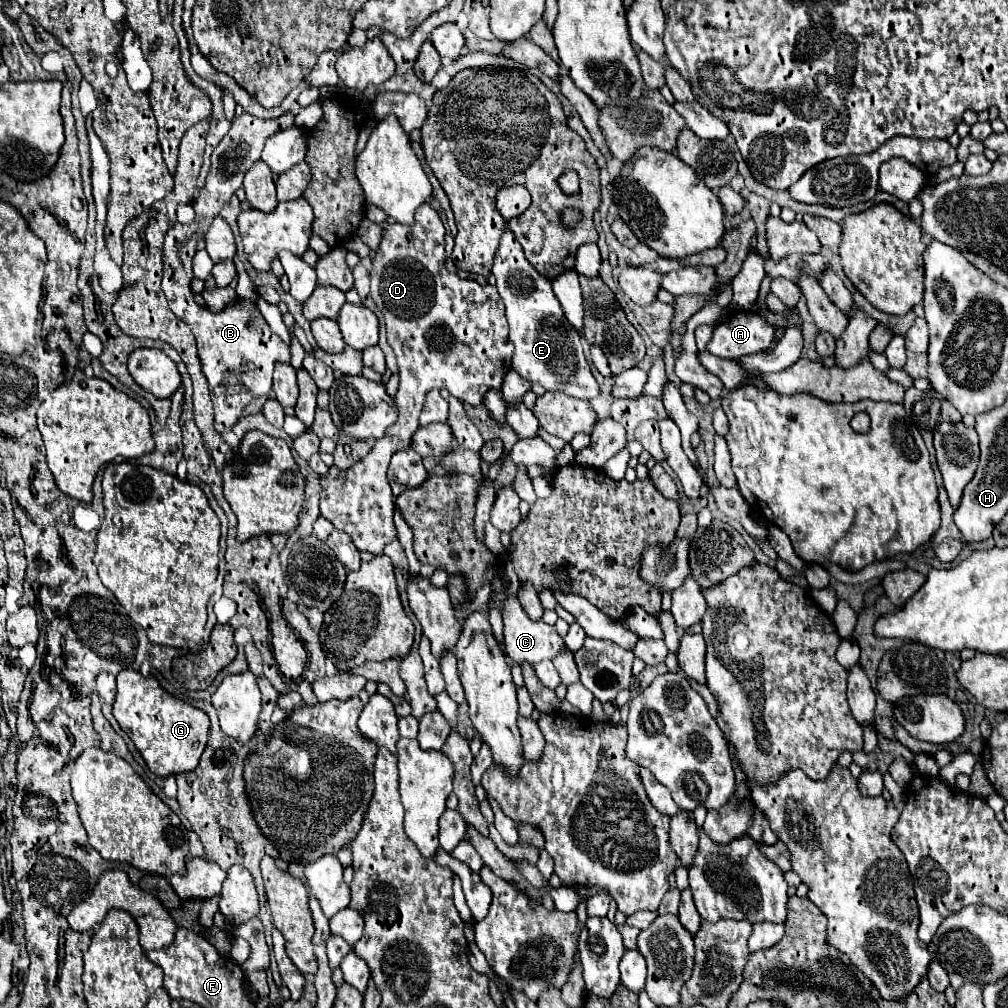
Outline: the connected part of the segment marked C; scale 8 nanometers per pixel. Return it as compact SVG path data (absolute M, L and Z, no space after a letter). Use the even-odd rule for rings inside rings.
M508 597L502 605L502 619L504 619L504 653L518 665L522 663L538 663L544 659L556 657L562 649L566 649L564 639L556 633L554 625L546 625L544 621L532 621L526 617L526 611L522 609L518 597Z

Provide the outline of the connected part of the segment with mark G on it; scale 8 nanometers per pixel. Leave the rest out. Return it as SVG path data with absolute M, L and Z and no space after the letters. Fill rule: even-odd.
M134 669L120 671L116 677L116 699L112 705L112 715L134 741L148 769L160 777L192 771L208 743L208 715L168 695L154 677L142 677ZM152 721L156 723L154 729ZM156 735L160 735L160 743L156 743Z

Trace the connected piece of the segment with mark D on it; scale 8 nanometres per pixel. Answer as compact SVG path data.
M428 203L416 209L414 219L416 219L414 225L394 223L384 229L382 243L372 259L372 269L370 269L370 279L372 279L370 293L376 307L384 313L388 345L394 349L396 359L398 359L398 369L400 369L400 387L394 399L398 405L398 419L390 429L386 429L384 437L374 443L372 451L354 467L346 471L338 467L330 467L328 473L320 477L322 515L336 529L348 533L360 551L368 551L372 555L380 555L384 545L396 537L396 527L392 519L394 495L386 479L386 469L388 469L392 453L410 447L412 435L418 429L418 415L422 411L424 395L430 389L446 387L450 395L456 397L458 401L480 405L486 391L502 389L502 381L504 381L504 375L510 371L510 359L514 351L514 345L508 339L508 323L504 317L504 305L494 285L480 285L474 281L466 281L446 269L444 225L438 213Z

